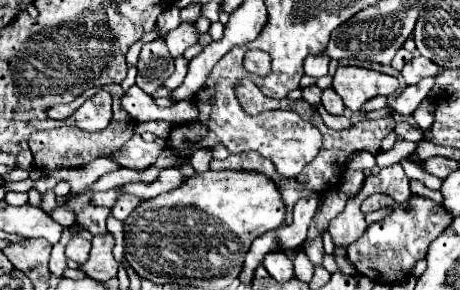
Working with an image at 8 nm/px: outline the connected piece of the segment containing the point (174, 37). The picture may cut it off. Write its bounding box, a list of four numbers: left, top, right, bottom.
[166,23,198,59]

